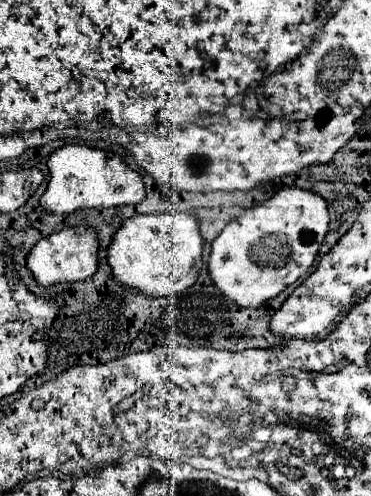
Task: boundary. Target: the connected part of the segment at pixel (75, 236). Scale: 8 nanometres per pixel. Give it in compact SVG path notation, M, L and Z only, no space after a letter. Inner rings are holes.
M70 227L40 239L26 257L26 267L42 287L58 283L76 283L92 277L98 267L98 243L96 233L88 227Z

